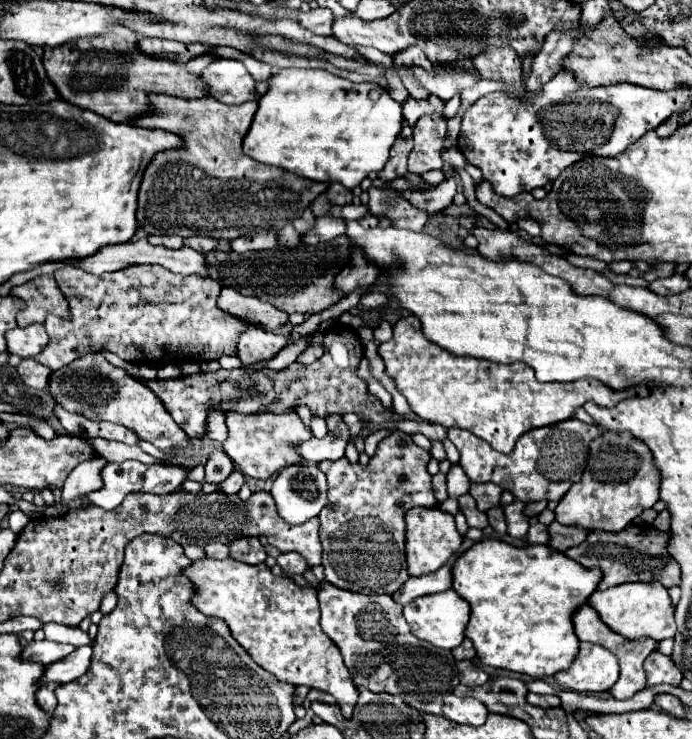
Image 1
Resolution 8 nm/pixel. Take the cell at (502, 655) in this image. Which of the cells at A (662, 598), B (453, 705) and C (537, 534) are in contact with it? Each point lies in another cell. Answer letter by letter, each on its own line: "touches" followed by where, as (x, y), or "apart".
A: touches (589, 595)
B: apart
C: touches (536, 544)

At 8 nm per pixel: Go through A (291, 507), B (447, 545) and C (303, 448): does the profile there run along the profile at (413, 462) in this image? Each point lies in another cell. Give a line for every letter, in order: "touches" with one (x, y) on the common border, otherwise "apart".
A: touches (326, 487)
B: touches (404, 533)
C: touches (330, 460)

